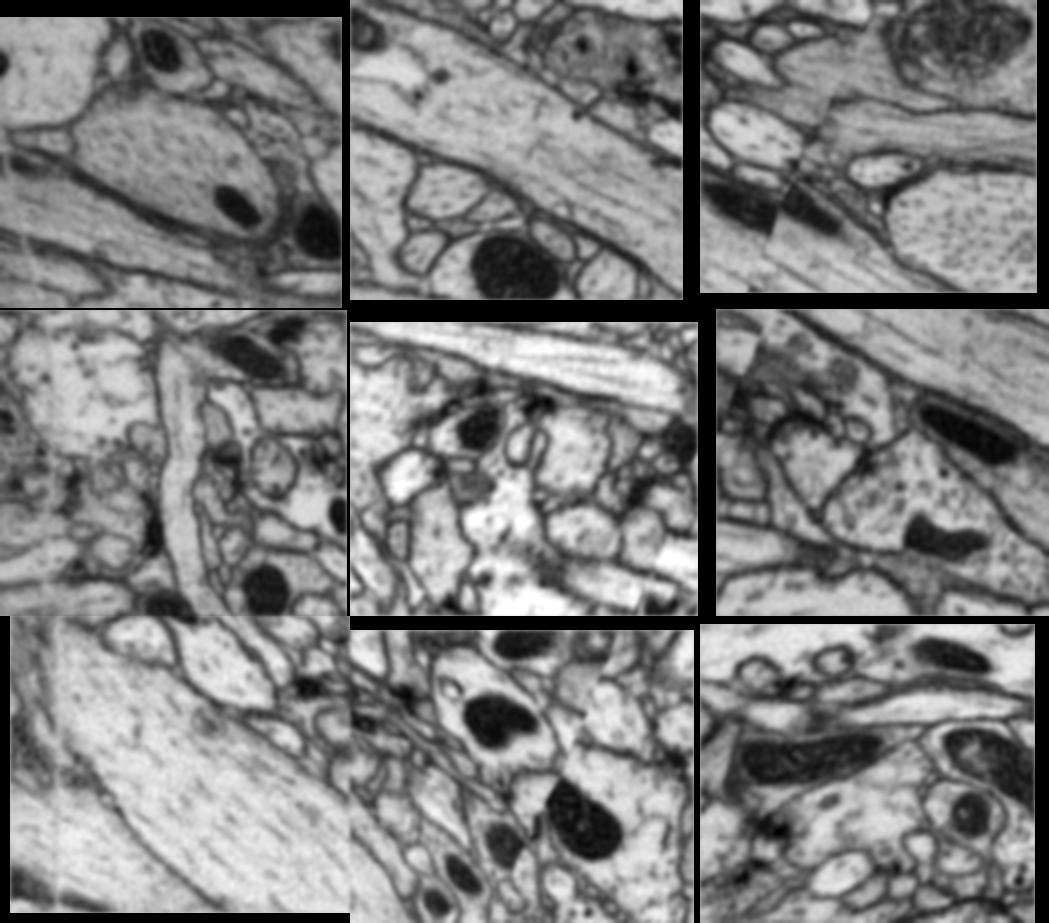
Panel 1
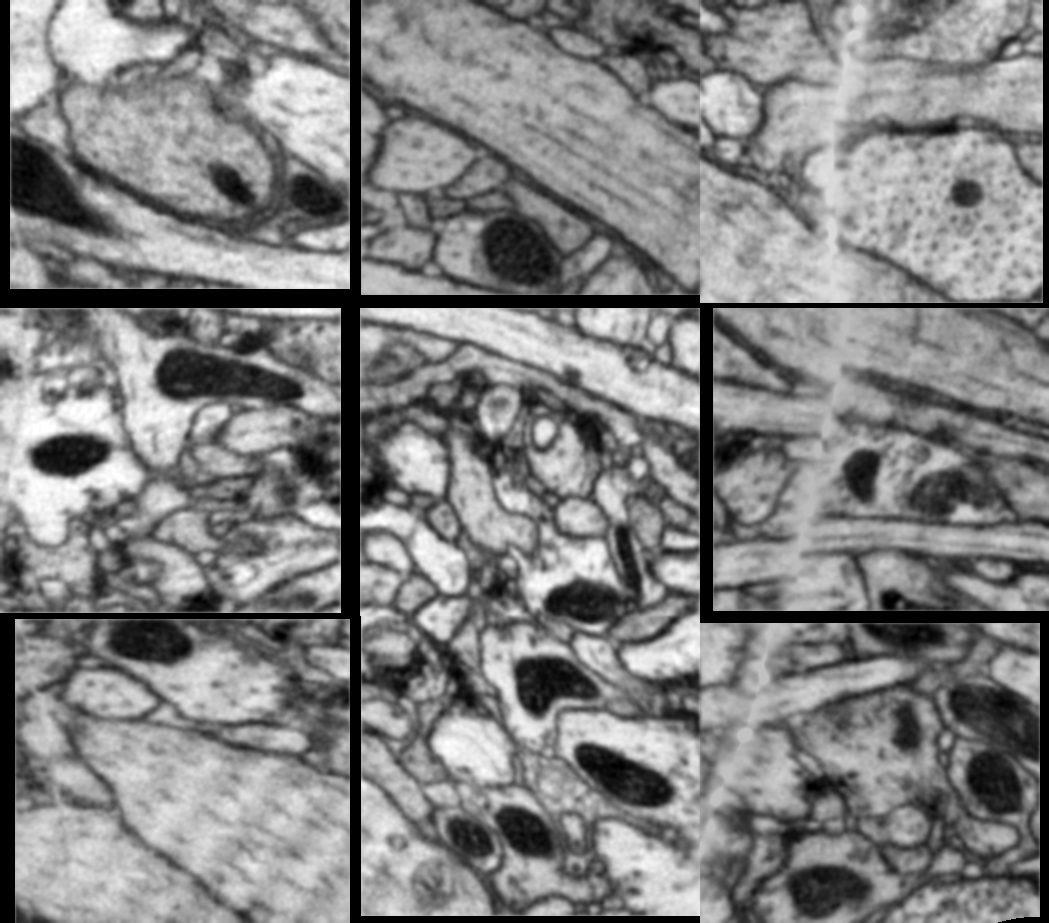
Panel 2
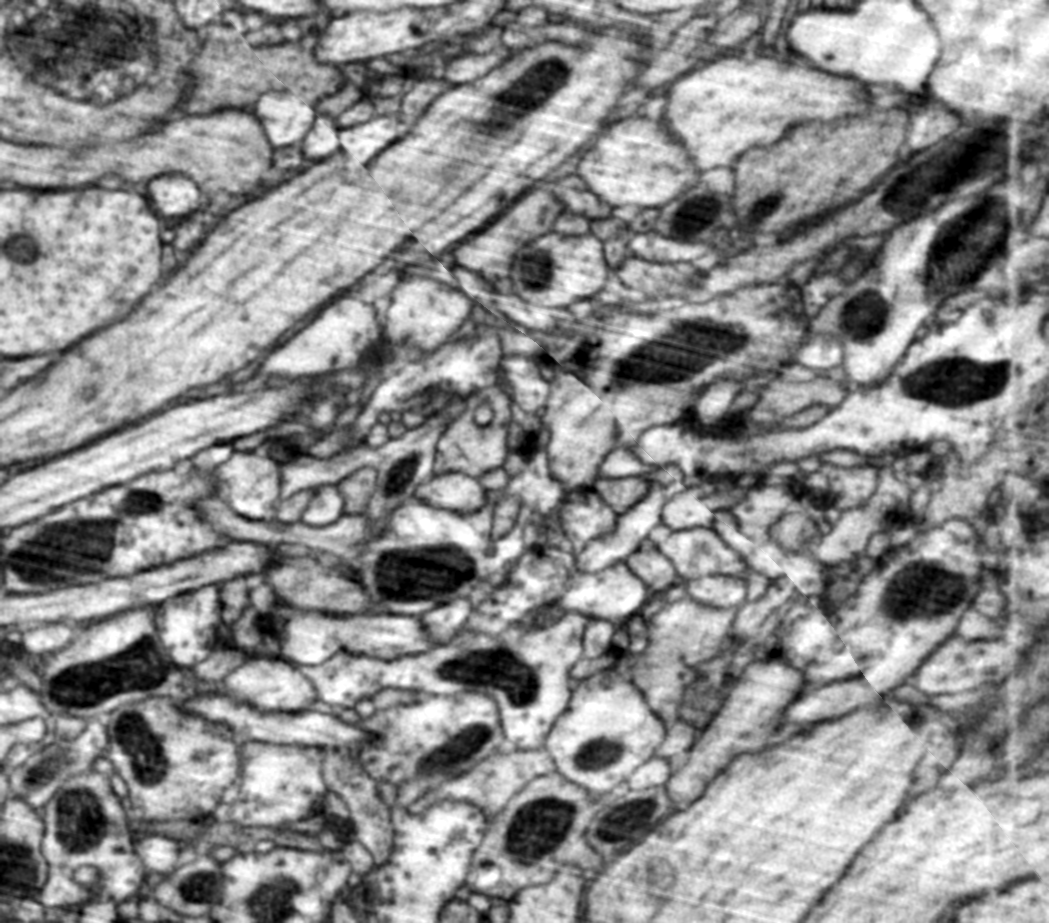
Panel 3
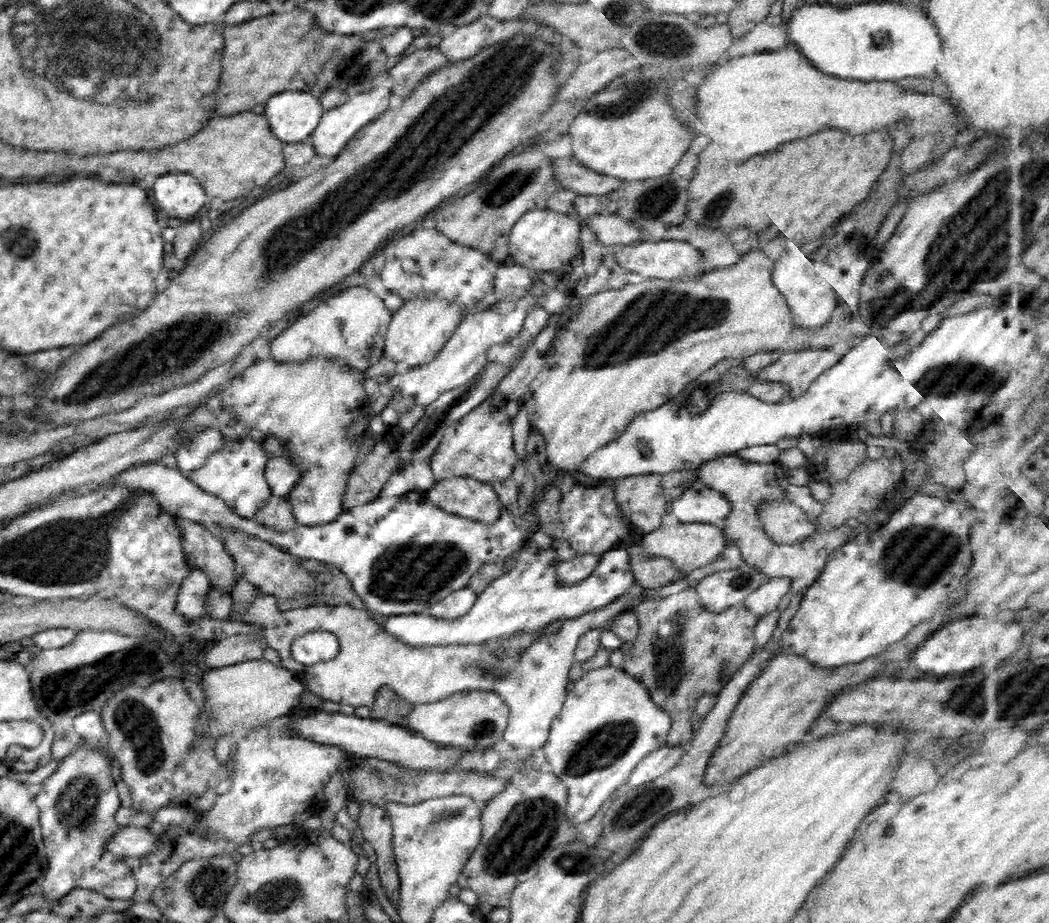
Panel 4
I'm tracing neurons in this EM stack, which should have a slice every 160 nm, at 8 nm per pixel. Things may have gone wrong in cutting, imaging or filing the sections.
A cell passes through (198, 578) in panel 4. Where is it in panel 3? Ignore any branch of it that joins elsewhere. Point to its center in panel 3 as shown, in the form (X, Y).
(188, 625)

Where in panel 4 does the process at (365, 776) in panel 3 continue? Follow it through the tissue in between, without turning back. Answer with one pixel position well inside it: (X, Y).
(372, 822)

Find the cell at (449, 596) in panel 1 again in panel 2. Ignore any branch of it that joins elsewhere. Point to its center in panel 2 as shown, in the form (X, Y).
(473, 492)

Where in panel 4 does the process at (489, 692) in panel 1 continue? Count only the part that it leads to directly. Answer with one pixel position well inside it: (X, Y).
(533, 688)

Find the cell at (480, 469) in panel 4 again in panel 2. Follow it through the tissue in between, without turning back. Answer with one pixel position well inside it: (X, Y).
(572, 464)

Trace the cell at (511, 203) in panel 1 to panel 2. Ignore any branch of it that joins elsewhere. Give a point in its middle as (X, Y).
(489, 175)

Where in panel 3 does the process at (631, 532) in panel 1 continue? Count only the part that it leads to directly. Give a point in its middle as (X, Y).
(354, 489)

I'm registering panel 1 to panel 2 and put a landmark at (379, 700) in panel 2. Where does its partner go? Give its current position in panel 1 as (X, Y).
(343, 707)

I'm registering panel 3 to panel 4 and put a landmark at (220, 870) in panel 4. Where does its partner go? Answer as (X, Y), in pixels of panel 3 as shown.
(221, 872)

